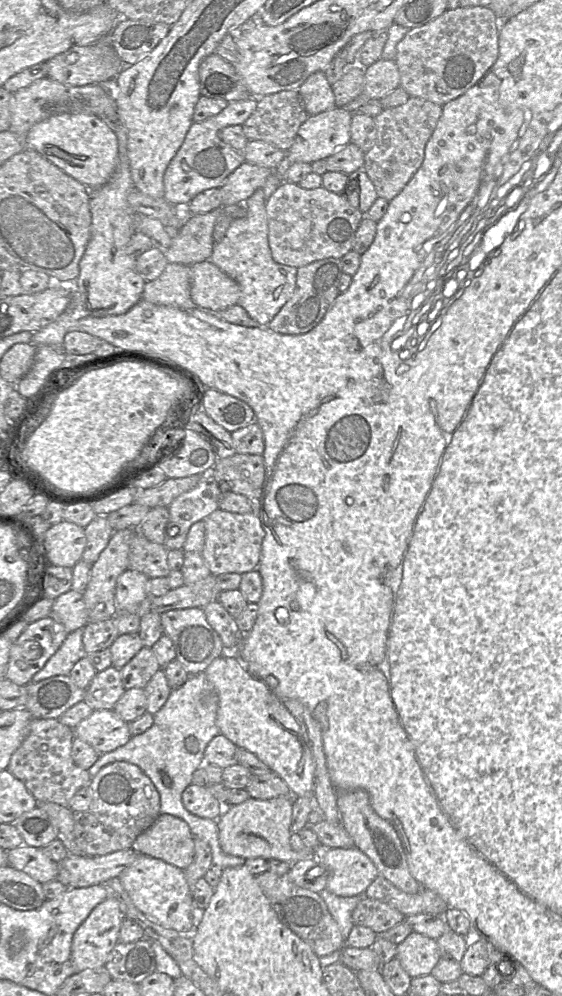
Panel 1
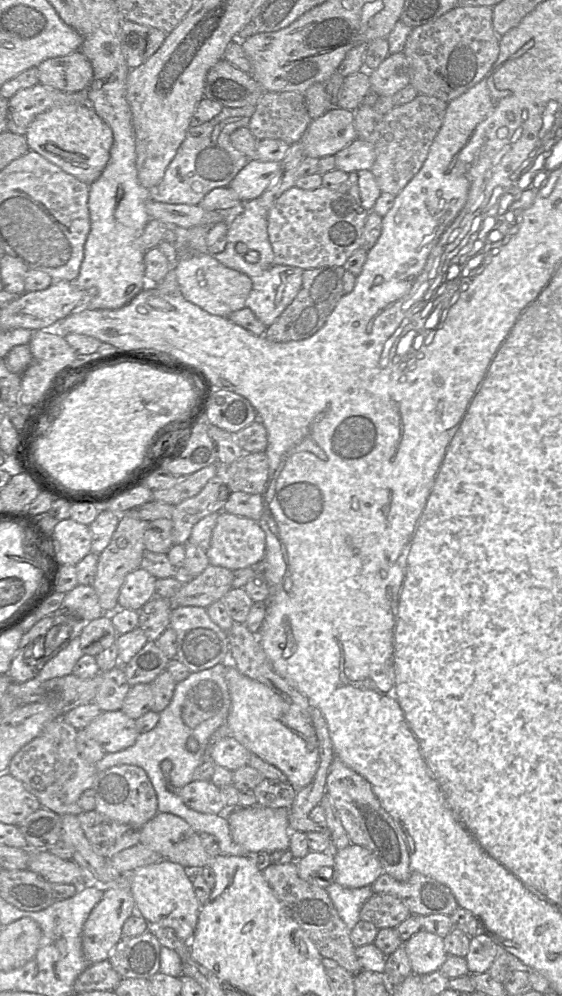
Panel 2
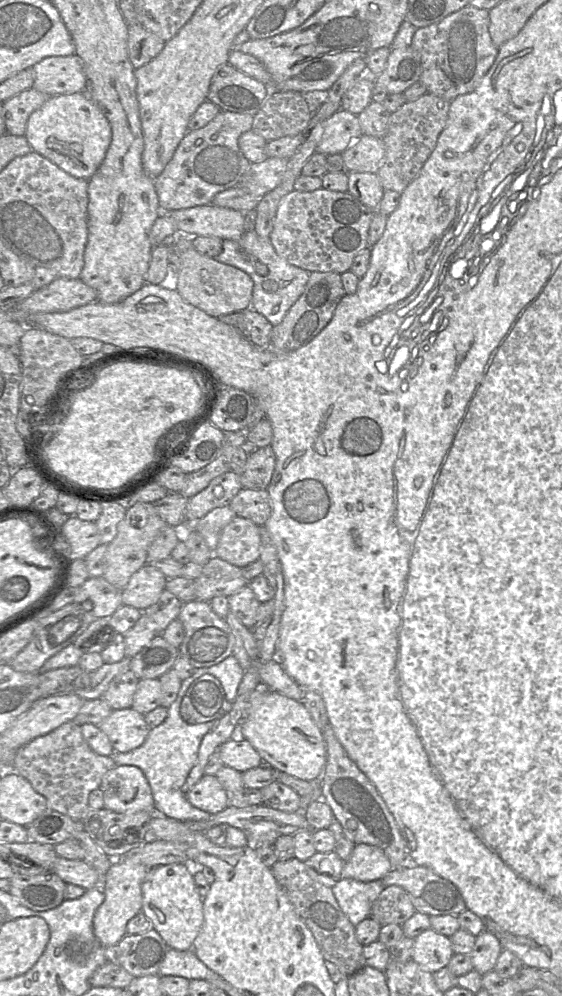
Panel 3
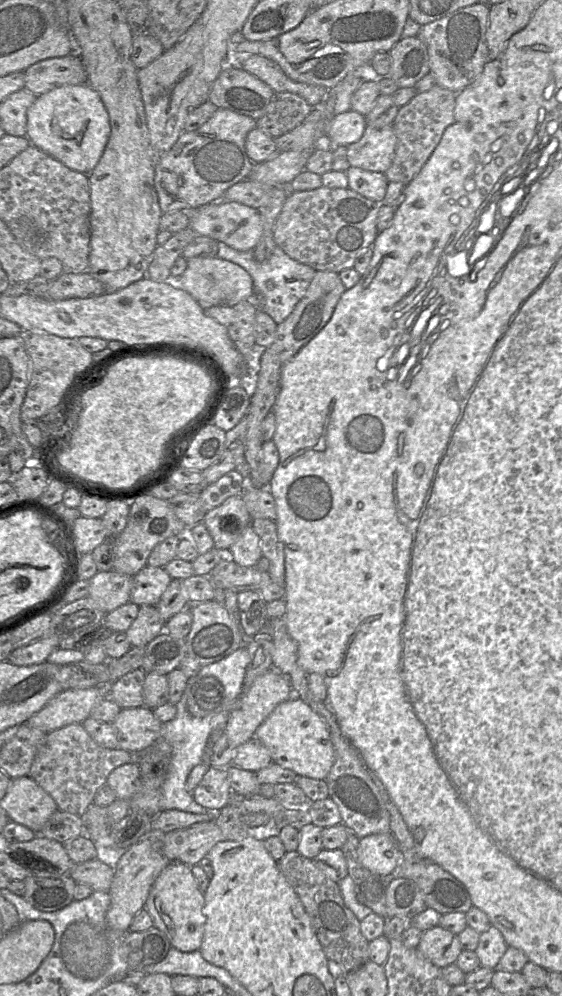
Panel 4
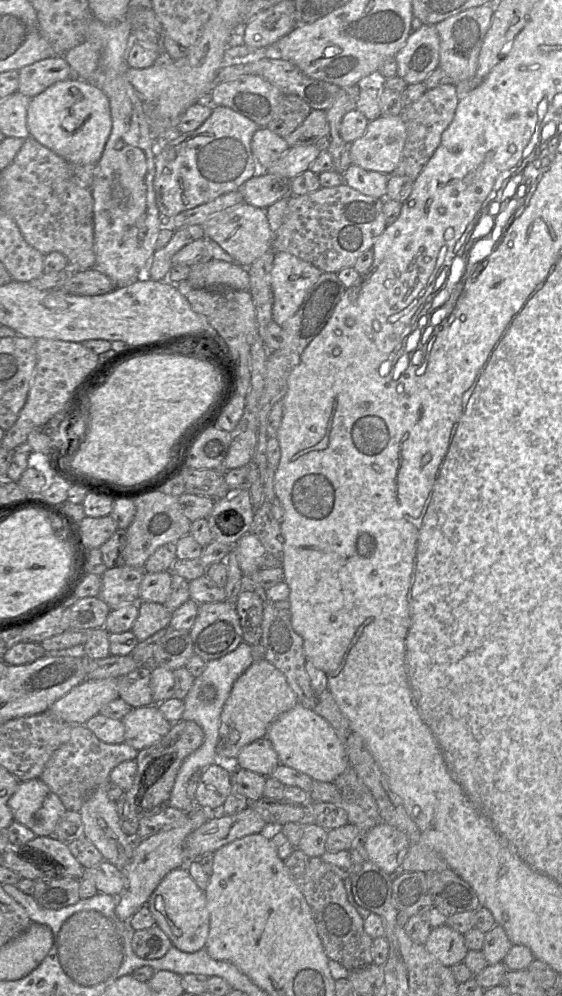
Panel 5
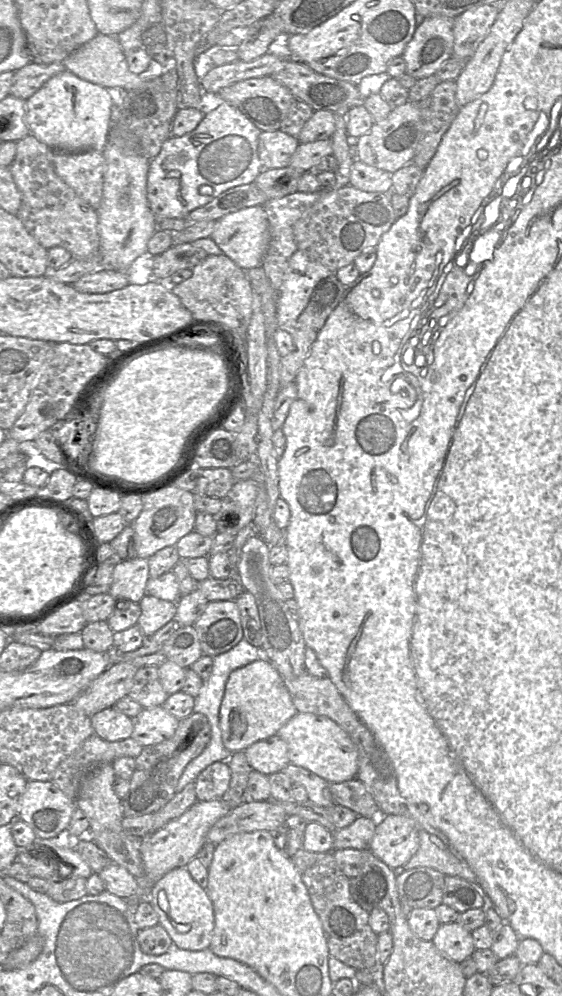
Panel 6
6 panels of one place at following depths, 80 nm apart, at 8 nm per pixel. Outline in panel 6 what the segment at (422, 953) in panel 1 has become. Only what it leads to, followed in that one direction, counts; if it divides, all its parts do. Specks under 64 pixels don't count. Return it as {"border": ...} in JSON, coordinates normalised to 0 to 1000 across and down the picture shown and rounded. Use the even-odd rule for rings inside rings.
{"border":[[[813,926],[783,928],[767,945],[788,960],[811,967],[836,962],[845,955],[838,936]]]}

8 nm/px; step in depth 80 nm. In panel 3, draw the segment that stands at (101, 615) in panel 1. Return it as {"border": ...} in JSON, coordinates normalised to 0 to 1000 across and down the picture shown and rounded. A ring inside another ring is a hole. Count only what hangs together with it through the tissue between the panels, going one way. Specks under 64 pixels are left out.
{"border":[[[242,504],[224,506],[221,520],[208,529],[206,539],[192,546],[183,579],[206,590],[219,592],[231,579],[262,565],[263,551],[299,526],[281,517],[272,505]]]}

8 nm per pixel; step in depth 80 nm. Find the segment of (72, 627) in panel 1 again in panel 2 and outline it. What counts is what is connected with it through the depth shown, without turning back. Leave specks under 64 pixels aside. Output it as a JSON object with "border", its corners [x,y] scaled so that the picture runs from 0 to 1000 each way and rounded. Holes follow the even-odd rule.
{"border":[[[142,586],[116,596],[110,609],[98,615],[144,619],[153,623],[164,623],[190,616],[178,608],[174,597],[165,588]]]}

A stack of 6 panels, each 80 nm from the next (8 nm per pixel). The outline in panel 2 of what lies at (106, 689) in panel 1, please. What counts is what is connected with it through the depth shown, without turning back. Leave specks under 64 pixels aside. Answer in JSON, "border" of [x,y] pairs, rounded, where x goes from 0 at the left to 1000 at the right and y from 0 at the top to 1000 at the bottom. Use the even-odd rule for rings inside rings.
{"border":[[[206,669],[201,672],[180,675],[180,687],[171,699],[165,702],[183,714],[215,713],[221,702],[233,691],[226,685],[217,669]]]}

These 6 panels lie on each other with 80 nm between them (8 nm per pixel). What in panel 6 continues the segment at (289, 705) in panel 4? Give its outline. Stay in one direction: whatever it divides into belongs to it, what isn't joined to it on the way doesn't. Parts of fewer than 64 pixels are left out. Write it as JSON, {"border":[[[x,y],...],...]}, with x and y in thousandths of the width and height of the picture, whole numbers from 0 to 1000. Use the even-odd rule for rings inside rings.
{"border":[[[528,715],[491,738],[511,746],[518,767],[544,771],[585,786],[605,786],[633,781],[635,751],[619,737],[582,719]]]}

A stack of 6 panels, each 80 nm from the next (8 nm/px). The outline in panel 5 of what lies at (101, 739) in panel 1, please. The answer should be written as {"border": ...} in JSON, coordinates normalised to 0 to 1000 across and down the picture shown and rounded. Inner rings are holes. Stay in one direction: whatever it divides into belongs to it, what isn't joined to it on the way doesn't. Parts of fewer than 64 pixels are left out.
{"border":[[[276,707],[235,711],[215,724],[222,730],[221,745],[246,754],[283,745],[308,728]]]}

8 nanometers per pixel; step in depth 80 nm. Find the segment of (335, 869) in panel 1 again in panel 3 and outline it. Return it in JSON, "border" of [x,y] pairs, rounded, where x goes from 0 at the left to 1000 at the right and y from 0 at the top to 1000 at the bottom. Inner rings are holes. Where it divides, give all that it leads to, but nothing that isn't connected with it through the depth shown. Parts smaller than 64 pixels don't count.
{"border":[[[644,846],[632,848],[621,862],[612,865],[607,882],[630,883],[642,886],[662,886],[680,883],[696,873],[698,868],[676,851]]]}

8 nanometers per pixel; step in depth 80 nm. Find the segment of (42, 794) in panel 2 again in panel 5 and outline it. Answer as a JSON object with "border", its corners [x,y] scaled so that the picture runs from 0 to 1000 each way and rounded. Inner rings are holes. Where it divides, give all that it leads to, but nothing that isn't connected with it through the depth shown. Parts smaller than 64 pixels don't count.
{"border":[[[133,727],[125,741],[82,766],[69,782],[109,802],[117,813],[142,814],[148,806],[178,788],[196,784],[198,774],[215,765],[240,763],[246,753],[219,745],[194,747],[180,744],[151,727]]]}

